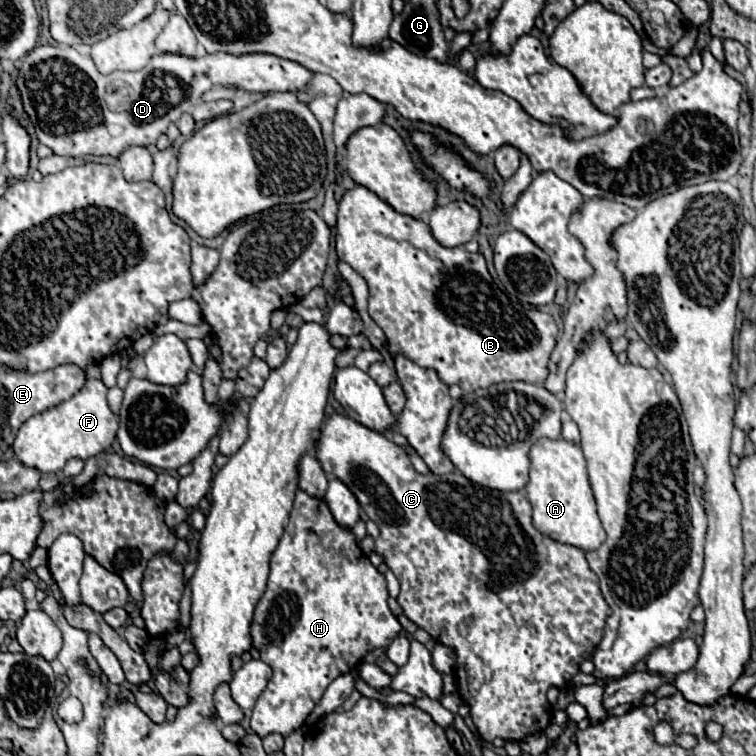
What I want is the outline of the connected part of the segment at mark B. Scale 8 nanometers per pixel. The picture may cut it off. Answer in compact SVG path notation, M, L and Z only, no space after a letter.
M364 186L348 190L338 206L336 228L338 258L348 262L368 284L368 314L382 328L390 354L406 354L418 366L438 372L448 384L458 384L466 394L498 382L530 382L542 386L548 376L548 360L556 346L558 326L554 318L536 308L512 310L506 294L492 280L480 252L470 254L462 246L446 248L434 240L424 220L396 212Z

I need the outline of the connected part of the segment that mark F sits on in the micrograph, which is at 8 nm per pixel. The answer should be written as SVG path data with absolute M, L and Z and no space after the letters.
M88 378L84 388L72 398L48 408L40 414L30 416L16 434L12 444L16 458L38 472L60 472L70 458L88 460L112 446L118 430L118 416L112 414L106 402L108 388L102 380Z

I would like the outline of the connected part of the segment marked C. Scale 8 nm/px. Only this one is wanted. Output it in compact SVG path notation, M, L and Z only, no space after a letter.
M330 414L330 418L326 418L326 422L322 424L322 438L316 448L316 458L322 464L324 472L332 474L334 478L338 478L342 484L346 484L350 488L350 492L356 496L356 500L358 500L360 508L366 512L366 516L378 524L380 536L374 540L374 550L376 550L376 554L380 554L384 558L384 564L400 580L400 594L396 600L402 606L404 614L418 628L424 628L436 642L442 642L444 646L450 646L456 652L458 694L470 706L470 716L472 716L480 736L486 742L492 742L494 738L524 740L526 736L544 732L546 726L552 722L552 706L546 698L546 692L552 686L556 686L560 690L568 688L568 682L572 680L572 676L576 676L580 672L580 664L584 660L592 658L596 646L600 644L600 640L604 636L606 618L612 614L610 606L606 604L606 600L600 594L598 576L590 570L586 556L584 556L584 550L556 542L556 540L544 536L542 532L538 532L532 524L532 510L530 510L530 502L528 502L526 494L522 496L522 492L508 492L506 494L506 492L488 490L484 486L474 484L472 480L462 476L458 470L444 474L444 476L438 476L432 472L418 474L412 468L406 452L400 446L396 446L386 434L370 430L370 428L362 426L360 422L354 422L352 418L346 418L342 414Z

